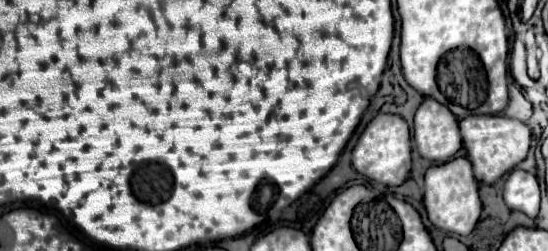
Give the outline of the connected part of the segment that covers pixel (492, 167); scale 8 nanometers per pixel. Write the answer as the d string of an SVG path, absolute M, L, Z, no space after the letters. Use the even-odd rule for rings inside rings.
M501 114L489 116L467 116L459 120L463 146L467 150L467 158L473 164L473 174L479 182L495 184L503 174L511 172L529 152L531 146L531 130L521 120L513 120Z

